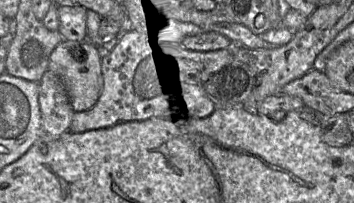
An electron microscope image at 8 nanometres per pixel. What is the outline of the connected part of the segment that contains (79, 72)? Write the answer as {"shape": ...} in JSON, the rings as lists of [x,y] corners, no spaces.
{"shape":[[[64,40],[51,53],[48,71],[64,84],[75,112],[88,111],[96,105],[103,88],[101,60],[100,47],[89,41],[78,43]]]}

